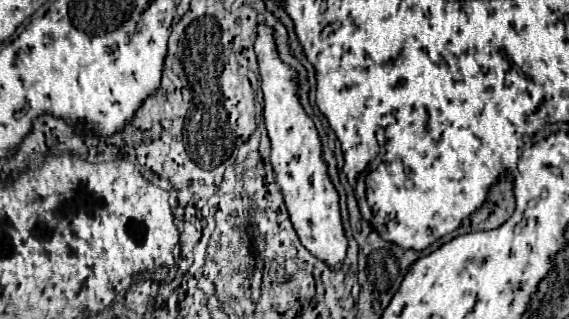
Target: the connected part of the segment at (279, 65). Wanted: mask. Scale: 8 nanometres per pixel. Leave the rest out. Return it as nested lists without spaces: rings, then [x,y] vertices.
[[[258,24],[254,50],[262,76],[264,120],[272,142],[272,166],[276,182],[282,188],[290,220],[300,236],[302,246],[306,246],[314,256],[328,262],[330,266],[338,266],[344,262],[348,248],[338,206],[338,192],[328,176],[328,166],[322,158],[322,142],[318,130],[300,106],[296,70],[280,60],[274,42],[274,28],[270,28],[268,24]]]

